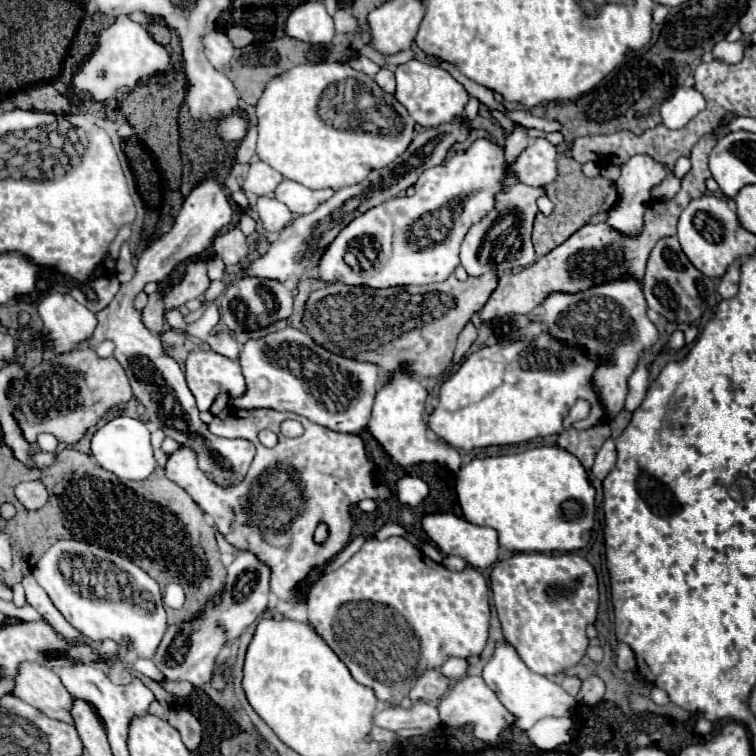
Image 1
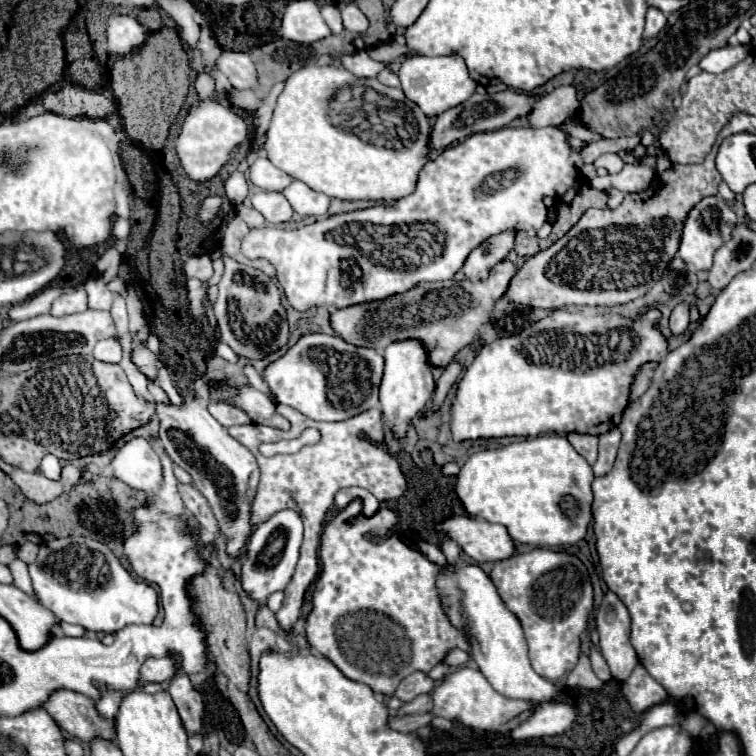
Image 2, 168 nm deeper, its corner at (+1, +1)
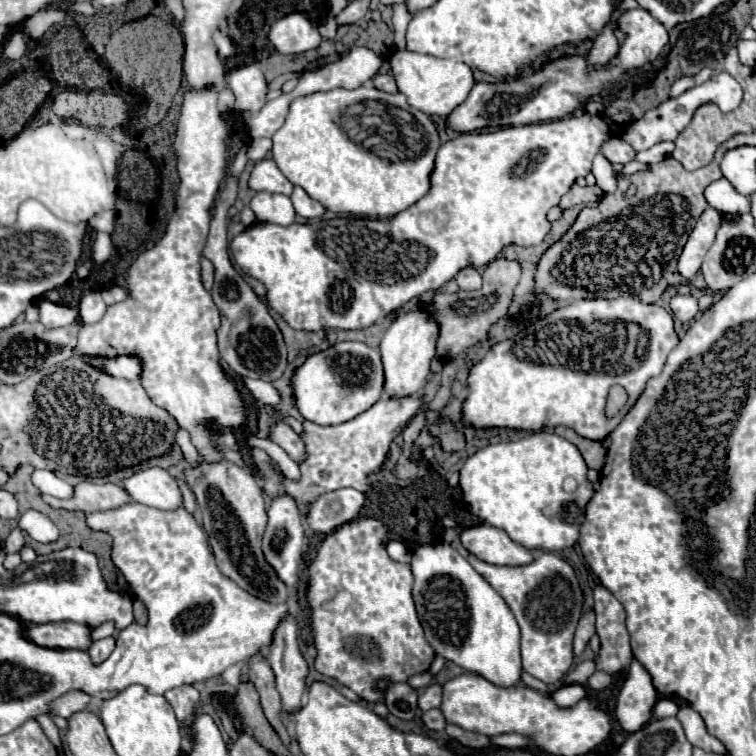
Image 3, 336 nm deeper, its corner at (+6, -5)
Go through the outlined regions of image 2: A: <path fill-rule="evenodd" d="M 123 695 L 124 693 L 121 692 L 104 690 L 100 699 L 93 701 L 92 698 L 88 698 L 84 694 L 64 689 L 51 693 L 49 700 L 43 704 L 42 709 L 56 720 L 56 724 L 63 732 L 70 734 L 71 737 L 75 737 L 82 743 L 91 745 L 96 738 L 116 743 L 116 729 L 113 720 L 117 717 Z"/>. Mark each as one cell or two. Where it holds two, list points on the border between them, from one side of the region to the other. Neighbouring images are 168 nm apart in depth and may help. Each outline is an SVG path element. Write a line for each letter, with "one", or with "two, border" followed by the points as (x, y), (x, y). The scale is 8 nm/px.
A: two, border (96, 701), (95, 708), (103, 716), (112, 720)

